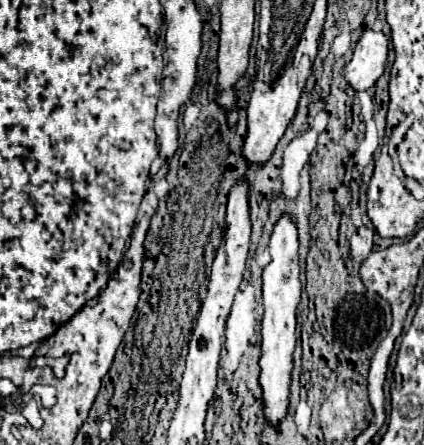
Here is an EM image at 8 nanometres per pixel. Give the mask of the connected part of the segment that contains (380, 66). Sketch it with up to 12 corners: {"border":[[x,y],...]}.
{"border":[[366,29],[344,77],[354,91],[384,73],[388,41]]}

